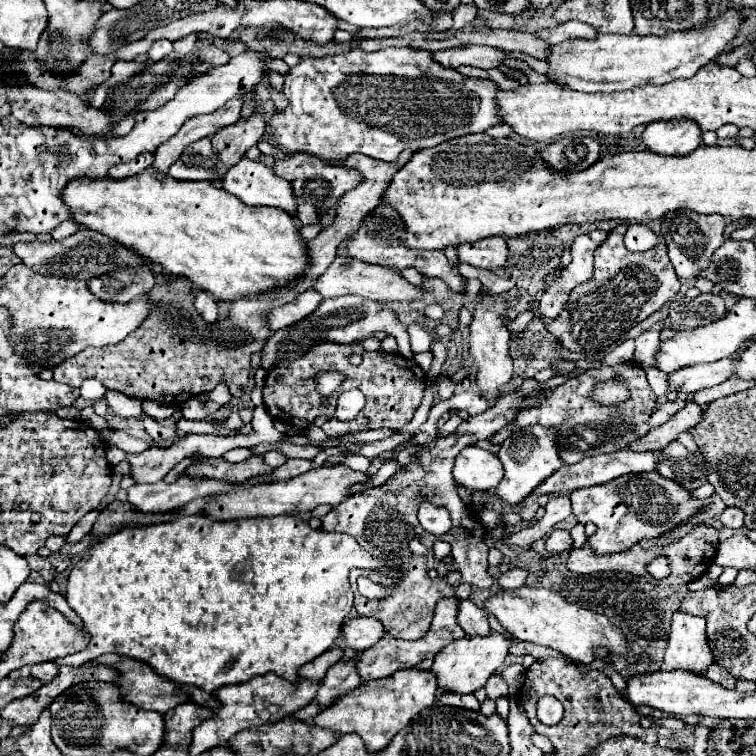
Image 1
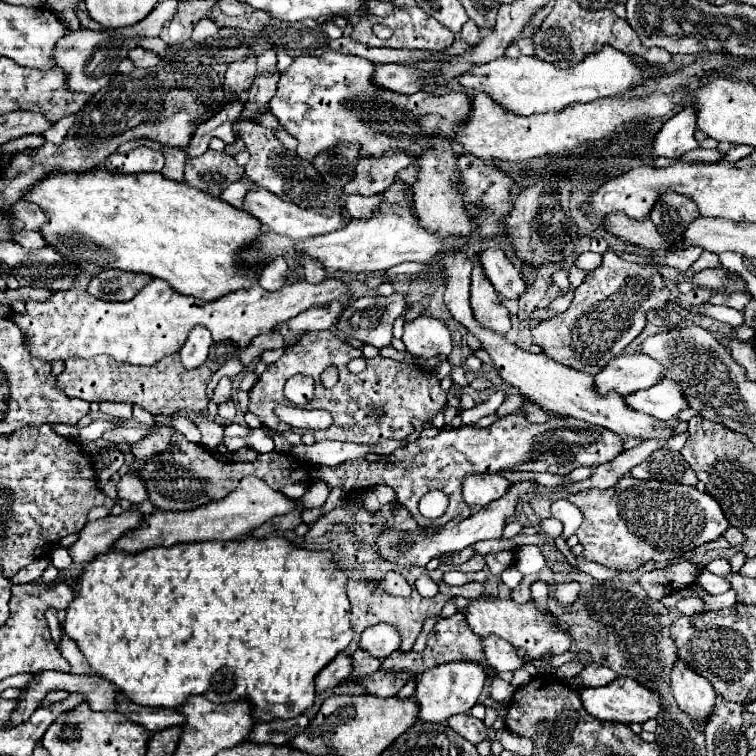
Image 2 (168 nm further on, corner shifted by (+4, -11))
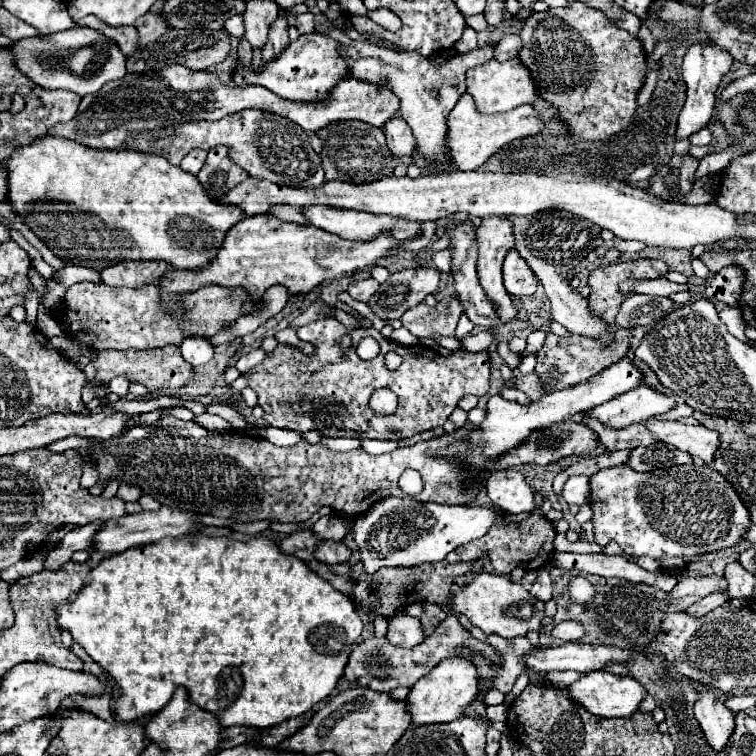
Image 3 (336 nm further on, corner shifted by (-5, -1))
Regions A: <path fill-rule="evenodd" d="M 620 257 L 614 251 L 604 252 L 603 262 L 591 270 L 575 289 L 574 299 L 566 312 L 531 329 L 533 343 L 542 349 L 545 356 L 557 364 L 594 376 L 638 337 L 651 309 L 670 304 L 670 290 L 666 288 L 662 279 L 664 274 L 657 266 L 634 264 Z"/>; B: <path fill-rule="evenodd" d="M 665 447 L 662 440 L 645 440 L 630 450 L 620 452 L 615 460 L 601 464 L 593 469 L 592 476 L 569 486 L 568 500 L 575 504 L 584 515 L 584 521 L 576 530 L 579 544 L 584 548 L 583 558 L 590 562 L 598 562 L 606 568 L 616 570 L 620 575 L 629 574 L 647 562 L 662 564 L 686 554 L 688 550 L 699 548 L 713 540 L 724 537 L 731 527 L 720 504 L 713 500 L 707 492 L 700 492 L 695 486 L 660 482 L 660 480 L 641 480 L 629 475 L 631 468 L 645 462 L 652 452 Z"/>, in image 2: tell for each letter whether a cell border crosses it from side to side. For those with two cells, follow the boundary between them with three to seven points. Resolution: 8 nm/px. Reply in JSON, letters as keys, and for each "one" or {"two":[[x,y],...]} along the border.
{"A":"one","B":{"two":[[628,475],[625,474],[614,485],[607,488],[582,488],[569,493]]}}

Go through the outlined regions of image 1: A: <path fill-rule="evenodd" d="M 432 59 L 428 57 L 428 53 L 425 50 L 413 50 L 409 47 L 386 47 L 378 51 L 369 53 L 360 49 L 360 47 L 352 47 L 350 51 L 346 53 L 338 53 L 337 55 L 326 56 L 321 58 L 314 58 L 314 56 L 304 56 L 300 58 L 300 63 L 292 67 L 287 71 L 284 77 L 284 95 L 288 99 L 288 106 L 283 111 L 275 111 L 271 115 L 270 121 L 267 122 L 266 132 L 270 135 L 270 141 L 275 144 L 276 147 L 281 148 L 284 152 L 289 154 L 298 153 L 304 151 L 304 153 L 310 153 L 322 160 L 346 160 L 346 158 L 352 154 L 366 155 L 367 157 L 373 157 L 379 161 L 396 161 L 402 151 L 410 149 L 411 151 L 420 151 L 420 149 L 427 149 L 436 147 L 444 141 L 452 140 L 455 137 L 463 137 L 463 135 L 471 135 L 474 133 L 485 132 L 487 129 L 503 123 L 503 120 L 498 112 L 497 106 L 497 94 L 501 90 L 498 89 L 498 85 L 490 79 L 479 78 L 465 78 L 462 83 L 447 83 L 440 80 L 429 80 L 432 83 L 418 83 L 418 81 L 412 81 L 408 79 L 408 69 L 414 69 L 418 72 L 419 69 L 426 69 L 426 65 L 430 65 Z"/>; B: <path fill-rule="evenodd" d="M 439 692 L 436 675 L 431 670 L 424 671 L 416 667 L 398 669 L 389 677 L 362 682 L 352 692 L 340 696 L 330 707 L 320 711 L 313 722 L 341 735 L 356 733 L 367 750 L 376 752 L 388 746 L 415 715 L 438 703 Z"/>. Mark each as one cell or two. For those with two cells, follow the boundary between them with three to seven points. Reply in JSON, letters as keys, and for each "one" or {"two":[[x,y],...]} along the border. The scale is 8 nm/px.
{"A":"one","B":"one"}

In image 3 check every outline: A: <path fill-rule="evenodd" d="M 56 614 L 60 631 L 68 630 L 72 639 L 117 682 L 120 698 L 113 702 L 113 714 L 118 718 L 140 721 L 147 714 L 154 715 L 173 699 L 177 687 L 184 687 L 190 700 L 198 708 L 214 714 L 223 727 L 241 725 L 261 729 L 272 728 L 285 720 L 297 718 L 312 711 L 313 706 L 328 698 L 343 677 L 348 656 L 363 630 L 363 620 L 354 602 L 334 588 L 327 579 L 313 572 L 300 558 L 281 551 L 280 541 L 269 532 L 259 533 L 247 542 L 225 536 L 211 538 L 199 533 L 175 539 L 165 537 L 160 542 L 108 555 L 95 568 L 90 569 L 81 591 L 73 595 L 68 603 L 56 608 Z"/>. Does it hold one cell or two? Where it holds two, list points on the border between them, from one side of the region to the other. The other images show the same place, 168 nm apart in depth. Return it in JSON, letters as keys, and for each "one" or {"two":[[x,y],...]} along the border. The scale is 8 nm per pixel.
{"A":"one"}

